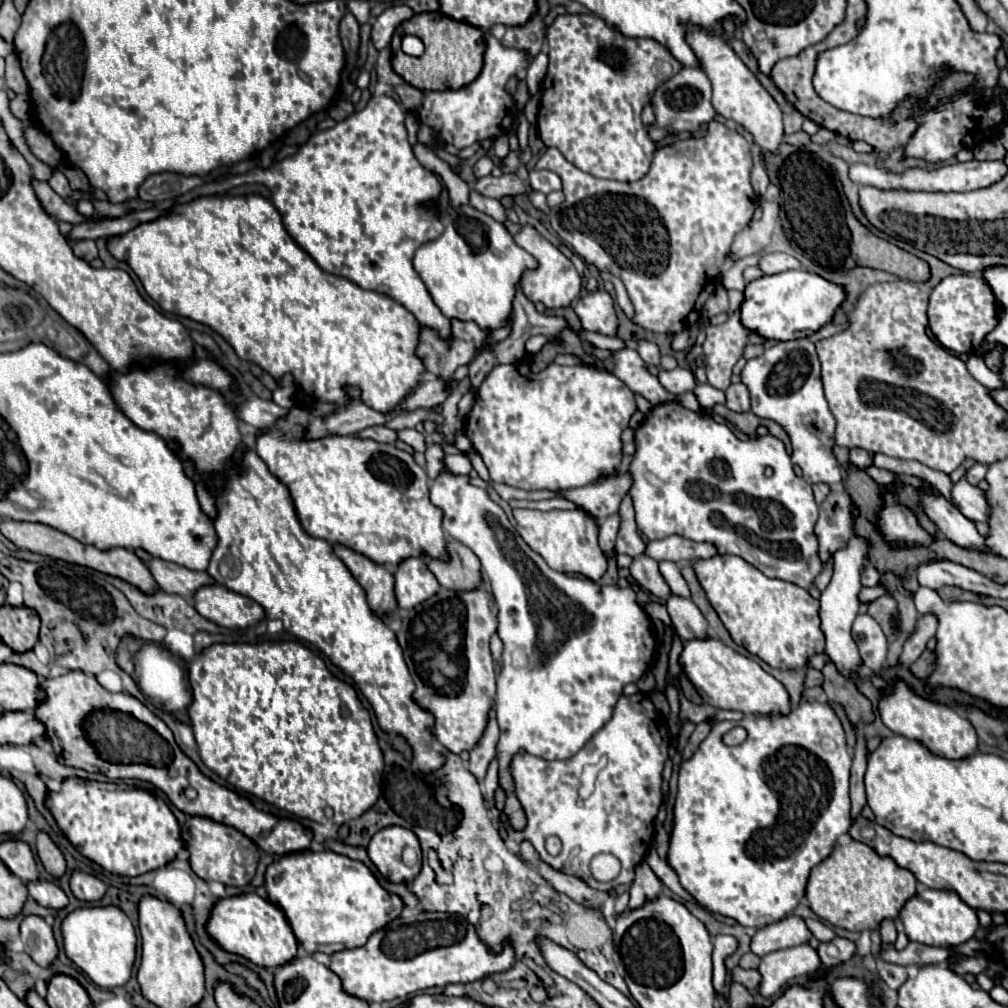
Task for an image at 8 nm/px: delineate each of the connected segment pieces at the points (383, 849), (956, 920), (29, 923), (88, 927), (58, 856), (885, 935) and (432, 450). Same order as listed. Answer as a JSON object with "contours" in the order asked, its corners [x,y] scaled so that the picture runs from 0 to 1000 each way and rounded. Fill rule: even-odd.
{"contours":[[[[387,818],[387,820],[375,824],[367,832],[365,850],[375,860],[375,864],[387,874],[407,874],[417,864],[417,854],[419,854],[415,830],[407,822],[397,820],[397,818]],[[403,838],[407,838],[415,844],[415,856],[409,860],[405,860],[399,854],[399,842]]],[[[911,880],[909,888],[905,888],[895,900],[891,912],[897,918],[897,924],[903,934],[927,938],[927,939],[942,939],[956,936],[964,932],[972,920],[968,904],[960,900],[946,884],[938,884],[938,882],[931,884],[921,880]]],[[[26,908],[20,916],[20,930],[22,930],[22,936],[26,939],[26,945],[38,957],[50,959],[50,955],[58,947],[52,920],[38,908]]],[[[113,898],[77,900],[67,906],[60,918],[63,945],[101,981],[123,977],[131,967],[135,949],[135,924],[125,906]]],[[[38,826],[36,832],[36,842],[38,842],[38,850],[44,856],[46,864],[54,870],[60,870],[65,864],[65,854],[62,844],[58,842],[58,838],[52,834],[52,830],[48,826]]],[[[877,912],[873,916],[873,928],[877,936],[887,936],[889,934],[889,914],[887,912]]],[[[428,441],[424,444],[423,448],[423,468],[426,474],[432,475],[438,463],[440,455],[440,447],[437,441]]]]}

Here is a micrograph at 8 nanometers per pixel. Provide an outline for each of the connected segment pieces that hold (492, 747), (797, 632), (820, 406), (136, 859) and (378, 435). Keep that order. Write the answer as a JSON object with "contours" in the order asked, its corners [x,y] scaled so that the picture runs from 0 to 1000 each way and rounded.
{"contours":[[[[490,703],[484,707],[484,717],[482,717],[482,723],[480,723],[480,729],[476,731],[474,739],[466,745],[466,753],[464,753],[464,759],[466,759],[466,765],[472,769],[472,773],[478,773],[482,769],[482,761],[484,757],[490,753],[492,749],[492,737],[494,737],[494,717],[492,717],[492,711],[490,711]]],[[[708,551],[702,557],[688,557],[687,564],[728,638],[738,640],[742,648],[754,652],[764,662],[798,662],[804,650],[817,646],[812,596],[806,594],[800,584],[764,574],[728,551]]],[[[788,336],[772,340],[758,348],[756,354],[744,356],[734,370],[736,380],[744,386],[746,410],[766,416],[780,426],[786,438],[786,457],[796,465],[798,475],[808,479],[821,479],[825,483],[835,479],[833,461],[825,449],[829,418],[817,396],[813,378],[813,358],[804,336]]],[[[71,771],[62,777],[60,787],[50,787],[46,797],[71,838],[115,868],[133,870],[159,862],[173,854],[183,840],[177,813],[161,793],[155,793],[145,783],[129,781],[123,776],[85,775]]],[[[375,422],[375,424],[365,424],[363,428],[357,428],[355,434],[365,434],[365,436],[369,434],[373,438],[385,438],[385,439],[389,439],[389,438],[395,436],[395,430],[385,426],[383,422]]]]}

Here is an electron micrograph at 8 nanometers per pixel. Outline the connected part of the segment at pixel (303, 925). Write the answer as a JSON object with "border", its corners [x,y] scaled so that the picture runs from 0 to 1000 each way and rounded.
{"border":[[[300,844],[280,850],[266,860],[264,882],[266,892],[284,906],[298,939],[308,945],[359,939],[371,924],[381,922],[401,902],[399,892],[385,886],[361,856],[331,844]]]}

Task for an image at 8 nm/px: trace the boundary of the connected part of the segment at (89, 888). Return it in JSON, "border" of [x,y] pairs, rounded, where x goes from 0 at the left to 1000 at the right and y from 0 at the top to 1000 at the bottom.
{"border":[[[77,862],[71,864],[69,882],[71,882],[73,890],[77,890],[79,894],[97,894],[105,886],[105,878],[99,872],[95,872],[87,866],[81,866]]]}

